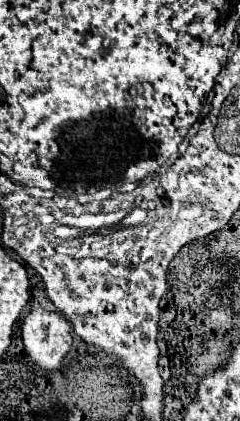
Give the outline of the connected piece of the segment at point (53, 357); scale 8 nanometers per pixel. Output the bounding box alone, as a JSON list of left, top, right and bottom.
[22,308,72,370]

